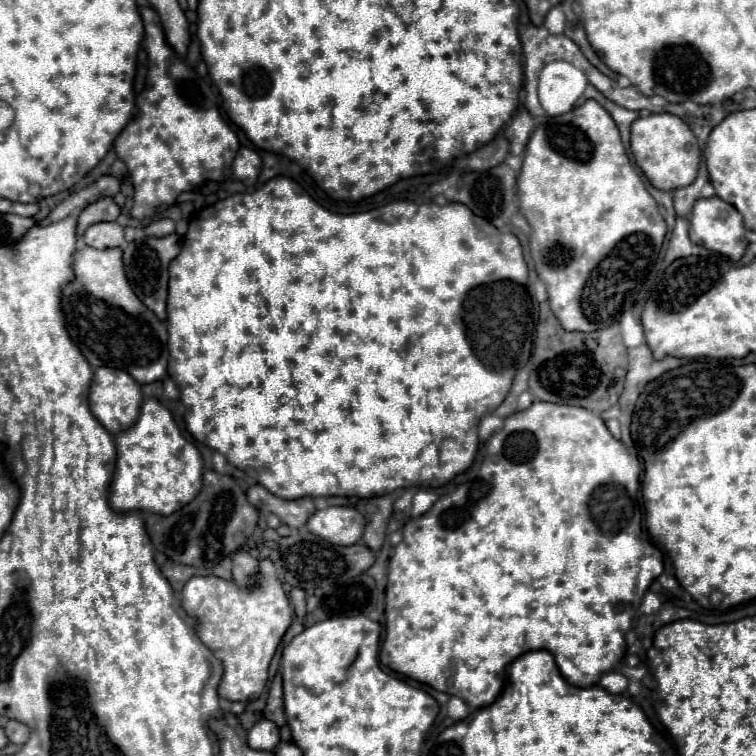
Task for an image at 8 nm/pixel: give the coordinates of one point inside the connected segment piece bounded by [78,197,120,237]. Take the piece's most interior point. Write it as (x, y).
(105, 209)

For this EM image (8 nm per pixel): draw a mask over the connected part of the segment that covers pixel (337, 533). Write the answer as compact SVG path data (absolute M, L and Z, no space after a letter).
M328 507L308 519L308 529L334 545L354 545L364 533L366 519L354 507Z

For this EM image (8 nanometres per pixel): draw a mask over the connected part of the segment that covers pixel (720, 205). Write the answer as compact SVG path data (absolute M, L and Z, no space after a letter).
M720 197L696 201L696 205L692 209L692 217L690 217L690 239L692 239L692 243L702 245L710 251L716 251L716 253L732 259L734 263L738 263L742 259L742 255L748 247L742 215L730 203L722 201Z

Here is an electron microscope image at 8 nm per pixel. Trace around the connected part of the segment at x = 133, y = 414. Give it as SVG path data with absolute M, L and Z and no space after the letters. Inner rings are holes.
M108 367L96 369L90 385L90 411L106 427L108 433L116 435L128 431L136 423L140 405L142 405L142 389L128 373L124 373L122 369L108 369Z

